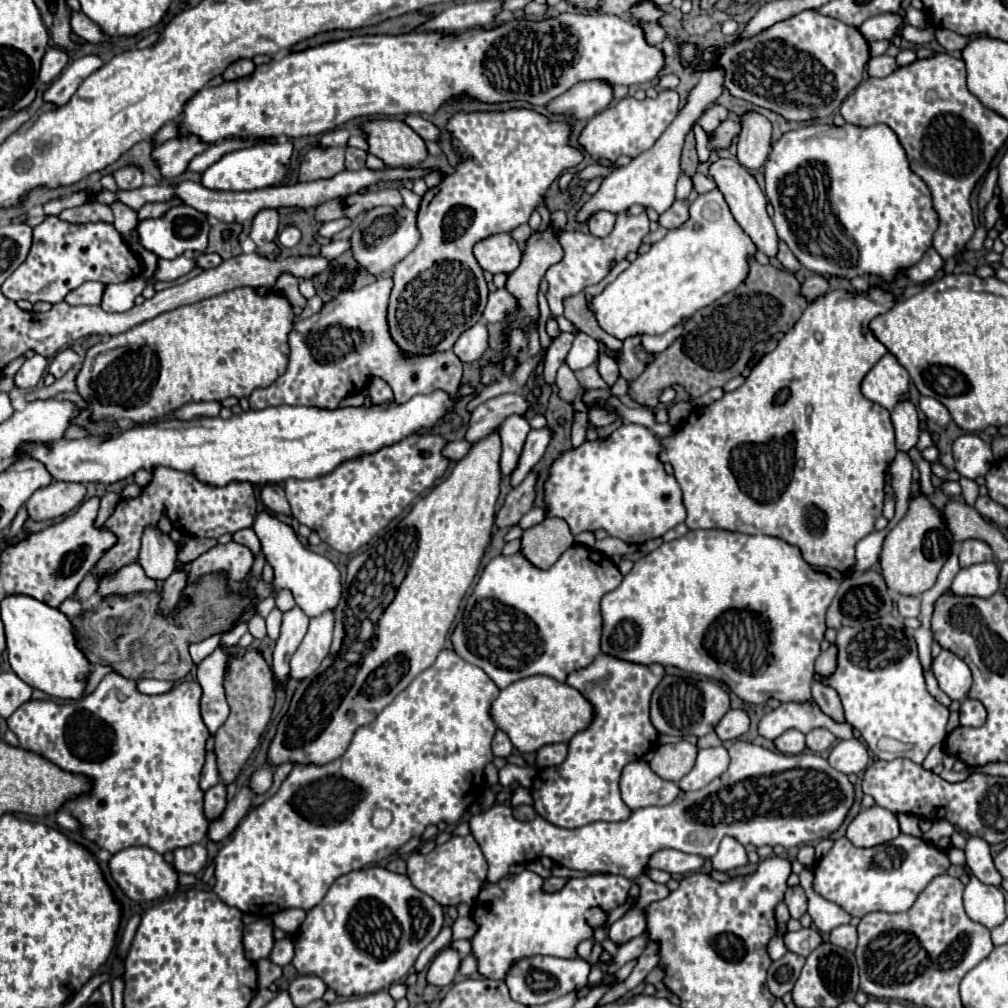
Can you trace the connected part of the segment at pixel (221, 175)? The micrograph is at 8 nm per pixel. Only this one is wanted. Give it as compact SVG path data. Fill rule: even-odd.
M286 138L276 144L258 144L254 148L230 152L202 174L202 184L210 190L236 190L236 192L258 190L258 188L280 184L286 178L286 172L290 168L292 152L294 152L294 146Z

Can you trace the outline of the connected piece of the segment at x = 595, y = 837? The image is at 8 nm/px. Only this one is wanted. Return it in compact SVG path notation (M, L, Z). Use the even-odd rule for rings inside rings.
M738 740L730 746L730 766L722 774L722 780L716 778L708 786L704 786L696 792L680 792L678 798L668 806L660 806L660 808L650 806L650 808L634 810L632 816L624 822L592 822L582 828L566 830L566 828L558 828L558 826L546 822L542 816L536 816L532 822L520 822L512 816L512 808L508 804L494 804L486 812L480 812L470 818L470 832L486 856L486 862L488 862L488 876L486 878L490 882L498 882L502 876L506 876L508 868L514 862L528 864L540 856L548 856L556 864L566 866L570 870L620 874L620 876L626 876L626 878L638 882L640 884L638 906L630 908L630 912L626 916L616 920L608 932L608 938L614 944L624 946L632 938L640 936L646 928L642 908L654 900L666 898L670 892L666 885L653 882L644 873L647 870L650 854L654 854L656 850L674 848L674 850L680 850L686 854L710 858L710 856L714 856L714 852L724 836L732 836L738 842L742 842L744 846L746 844L754 844L754 846L782 844L784 848L792 848L792 846L806 844L812 840L828 838L834 830L838 830L838 826L846 818L846 812L850 810L852 802L854 802L854 788L852 788L848 776L834 770L828 764L828 760L824 760L822 756L806 754L806 752L796 754L796 756L786 756L786 754L772 752L762 746Z

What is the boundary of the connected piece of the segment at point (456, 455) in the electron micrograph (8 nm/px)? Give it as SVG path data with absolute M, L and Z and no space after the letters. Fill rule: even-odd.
M460 440L460 442L448 442L448 444L444 446L442 454L444 454L444 458L456 462L456 460L460 460L460 458L466 456L466 452L470 450L470 446L472 446L472 444L470 444L470 442L464 442L464 440Z

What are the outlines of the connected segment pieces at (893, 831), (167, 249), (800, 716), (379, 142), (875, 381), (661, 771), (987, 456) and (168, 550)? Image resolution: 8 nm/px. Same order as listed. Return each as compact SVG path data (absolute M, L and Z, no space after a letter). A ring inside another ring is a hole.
M880 806L860 810L858 816L848 824L846 838L854 846L878 846L894 840L900 834L898 818Z
M186 204L172 206L172 210L168 210L164 216L154 220L144 220L138 224L142 246L164 260L178 258L184 252L204 252L208 246L208 232L210 232L210 222L206 214Z
M810 698L808 702L784 702L776 710L768 712L758 724L760 736L768 740L778 738L790 728L800 730L802 734L808 734L814 728L828 728L840 740L852 738L852 726L848 726L846 722L832 722L832 718L828 718L828 714L824 714L820 706L816 706L814 698Z
M376 120L376 122L364 124L362 130L368 134L366 140L368 140L368 146L370 146L370 154L378 156L386 166L392 166L392 168L394 166L418 166L428 156L426 142L406 122Z
M888 352L884 354L872 370L862 380L862 394L864 398L884 406L886 410L892 410L900 396L908 394L910 376L900 362Z
M690 742L658 746L654 752L654 758L650 760L650 768L660 778L678 782L682 776L686 776L692 770L696 762L696 754L698 754L698 748Z
M962 434L954 442L952 454L954 454L954 468L960 472L960 476L970 480L984 476L994 464L990 444L976 434Z
M146 528L142 536L138 562L148 574L148 578L156 582L164 582L174 570L176 544L170 540L170 536L162 534L158 528Z

